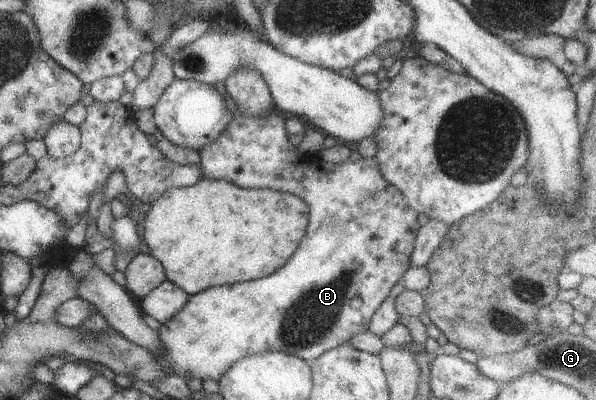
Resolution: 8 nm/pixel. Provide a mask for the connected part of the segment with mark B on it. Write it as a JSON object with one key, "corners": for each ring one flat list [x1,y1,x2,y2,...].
{"corners":[[276,110,272,111,269,115,256,118,246,116,242,113,234,115,225,130,221,132,221,135,217,136,210,144,207,144,199,150,198,166,200,167,203,177,208,180,223,180,247,189,256,187,274,189,298,196,308,207,308,220,304,236,300,239,299,245,292,253,292,256,290,256,288,264,282,266,280,270,276,270,274,274,270,274,270,276,266,276,266,278,262,277,229,285,210,287,190,295,182,305,182,308,179,308,178,312,174,313,174,316,171,316,165,323,162,323,157,331,154,331,158,337,159,355,157,359,153,359,163,370,164,376,174,374,174,376,184,376,185,380,189,378,198,378,198,380,203,381,210,378,210,380,217,381,242,357,254,353,276,350,278,350,278,352,286,352,286,354,290,354,290,356,310,363,323,352,346,343,347,340,355,334,366,331,374,311,379,307,379,304,384,298,386,298,386,295,390,292,390,288,399,282,402,273,410,267,409,256,412,252,414,235,419,226,416,223,417,213,406,204,405,198,398,192,398,189,394,188,394,186,381,175,379,166,372,158,362,157,360,160,354,162,347,160,340,164,332,164,327,161,322,161,319,154,314,154,312,156,310,154,286,156,287,133,284,130,284,122,287,117,287,115,276,112]]}

